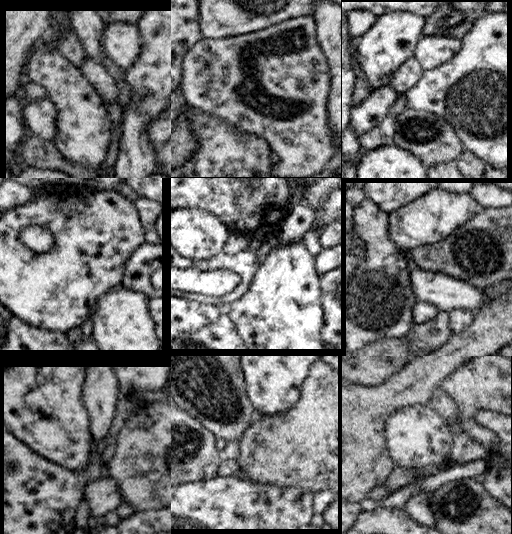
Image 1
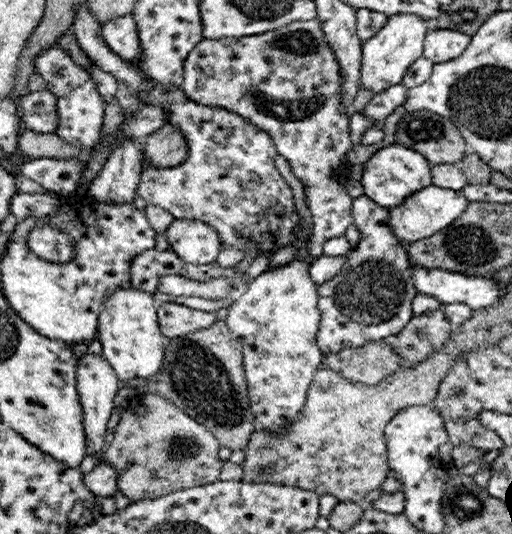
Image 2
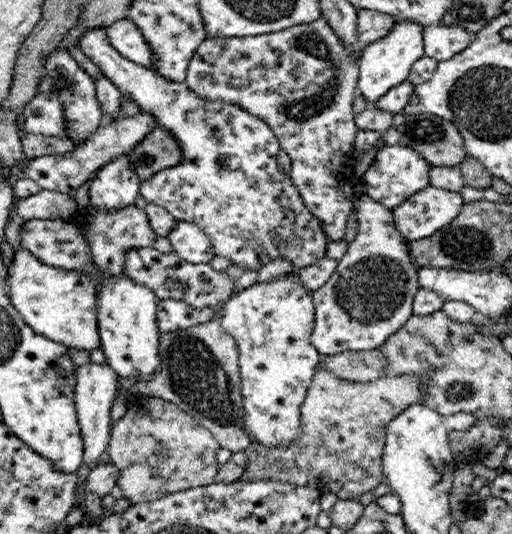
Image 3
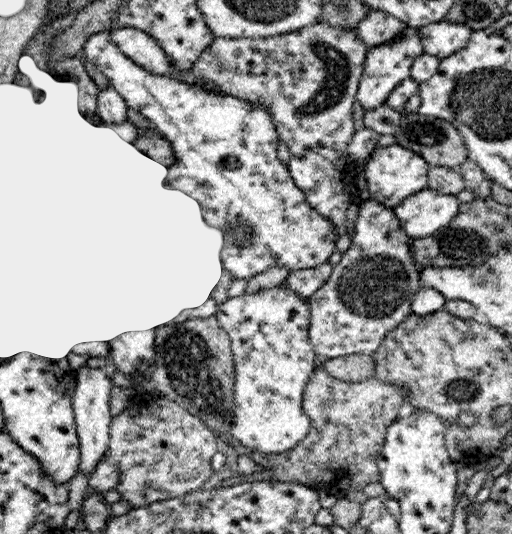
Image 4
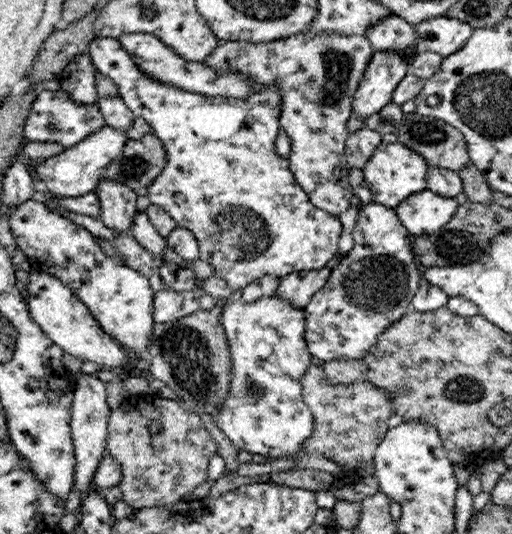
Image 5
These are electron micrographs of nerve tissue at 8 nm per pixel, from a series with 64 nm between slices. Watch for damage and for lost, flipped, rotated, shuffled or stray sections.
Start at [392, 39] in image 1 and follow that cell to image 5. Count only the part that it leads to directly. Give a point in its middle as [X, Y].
[377, 88]

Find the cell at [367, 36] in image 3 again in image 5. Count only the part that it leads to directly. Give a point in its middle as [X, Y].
[394, 36]

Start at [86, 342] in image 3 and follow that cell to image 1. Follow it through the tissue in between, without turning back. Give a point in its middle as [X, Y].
[94, 232]

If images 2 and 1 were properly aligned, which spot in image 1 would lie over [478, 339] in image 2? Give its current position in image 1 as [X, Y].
[482, 343]

